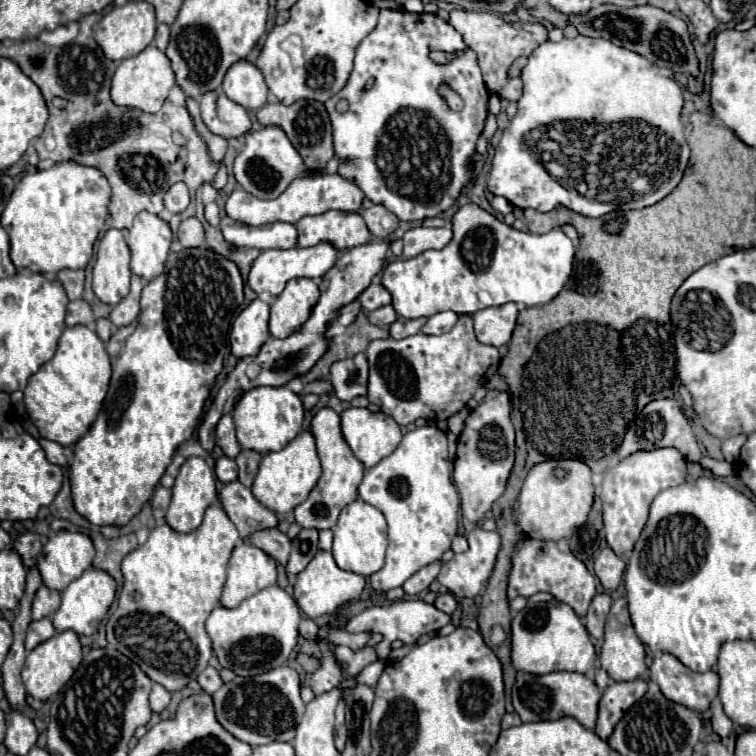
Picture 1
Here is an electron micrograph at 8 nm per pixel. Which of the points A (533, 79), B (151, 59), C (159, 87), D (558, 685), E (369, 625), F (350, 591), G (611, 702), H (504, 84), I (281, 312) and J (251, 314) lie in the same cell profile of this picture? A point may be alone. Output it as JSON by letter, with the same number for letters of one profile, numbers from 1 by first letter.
{"A":1,"B":2,"C":2,"D":3,"E":4,"F":5,"G":6,"H":7,"I":8,"J":9}

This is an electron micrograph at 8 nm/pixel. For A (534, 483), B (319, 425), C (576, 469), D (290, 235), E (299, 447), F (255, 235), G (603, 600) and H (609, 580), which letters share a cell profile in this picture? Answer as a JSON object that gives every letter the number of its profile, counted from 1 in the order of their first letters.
{"A":1,"B":2,"C":1,"D":3,"E":4,"F":3,"G":5,"H":6}

